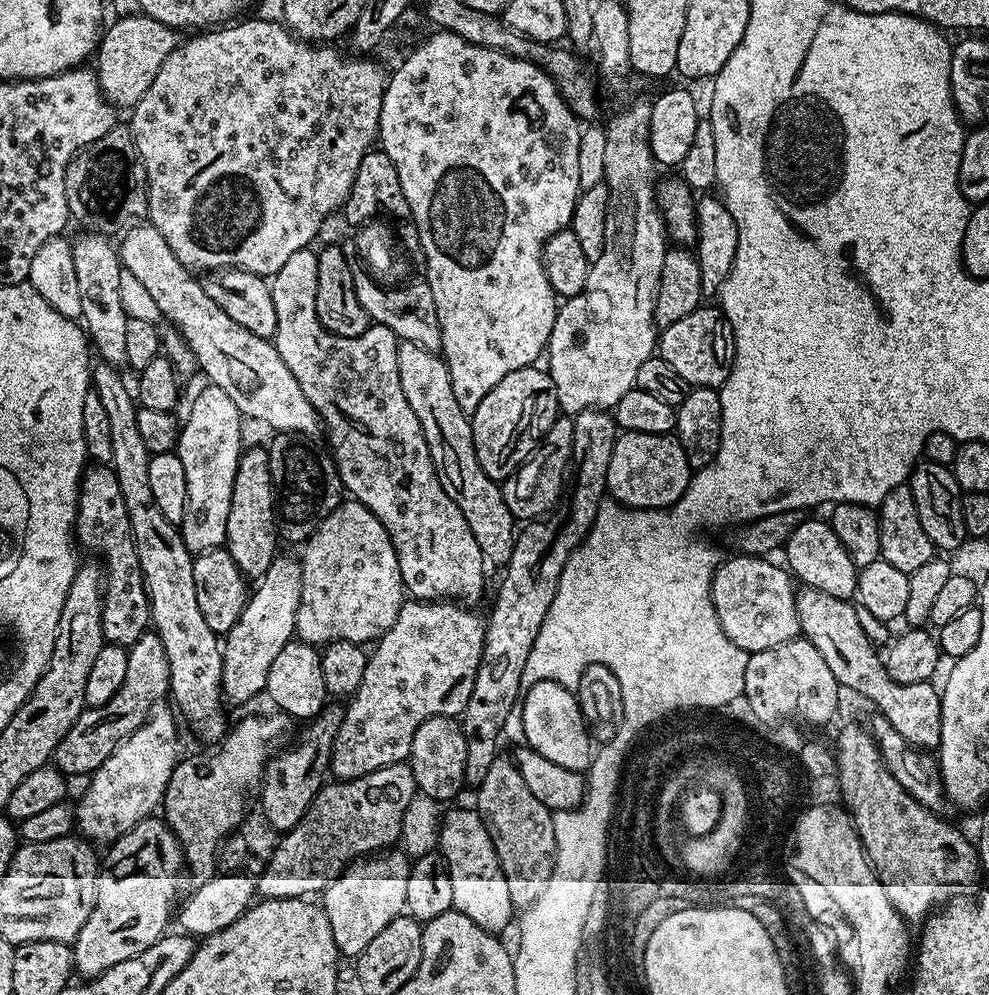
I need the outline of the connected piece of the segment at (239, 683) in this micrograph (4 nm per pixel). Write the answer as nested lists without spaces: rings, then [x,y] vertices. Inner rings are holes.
[[[284,554],[277,555],[270,562],[270,570],[266,570],[266,574],[260,577],[255,588],[242,610],[240,621],[222,640],[222,696],[229,705],[240,704],[259,692],[261,695],[267,689],[270,665],[274,663],[274,658],[278,658],[282,646],[293,639],[302,588],[300,560],[291,560]]]

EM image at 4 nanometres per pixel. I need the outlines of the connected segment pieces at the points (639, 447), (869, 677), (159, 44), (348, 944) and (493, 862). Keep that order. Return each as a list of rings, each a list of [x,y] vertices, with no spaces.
[[[621,431],[612,443],[610,470],[606,474],[607,495],[615,503],[625,504],[631,509],[668,508],[682,498],[693,475],[693,469],[689,468],[686,454],[675,435]]]
[[[804,586],[797,591],[796,609],[803,639],[810,641],[814,650],[822,654],[841,689],[848,691],[849,688],[865,696],[876,707],[875,711],[884,716],[908,744],[921,750],[939,749],[942,738],[941,689],[937,685],[935,688],[932,680],[913,684],[894,682],[884,669],[881,653],[876,653],[879,652],[877,645],[872,644],[862,626],[858,626],[857,605],[852,600],[834,598],[834,594]]]
[[[143,14],[121,16],[113,21],[112,25],[109,23],[103,29],[100,43],[94,53],[94,61],[96,60],[94,71],[100,83],[101,96],[117,110],[123,110],[123,108],[131,110],[136,107],[138,102],[142,102],[142,94],[146,94],[146,90],[150,90],[154,77],[158,75],[158,70],[162,70],[162,62],[166,62],[166,58],[170,58],[170,54],[182,43],[182,40],[181,37],[176,37],[179,36],[177,29]]]
[[[381,850],[349,864],[337,880],[329,882],[328,887],[322,893],[322,907],[326,918],[330,918],[330,931],[334,933],[336,949],[340,952],[341,957],[360,956],[362,950],[366,950],[366,946],[370,946],[370,942],[374,942],[375,936],[385,926],[390,926],[390,922],[394,922],[394,918],[405,911],[409,867],[410,860],[403,851]]]
[[[469,808],[454,809],[448,821],[445,819],[439,825],[438,851],[444,857],[450,874],[450,890],[454,890],[453,909],[466,914],[470,922],[482,926],[486,931],[500,934],[514,915],[510,890],[506,887],[506,874],[502,874],[488,826],[479,811]]]

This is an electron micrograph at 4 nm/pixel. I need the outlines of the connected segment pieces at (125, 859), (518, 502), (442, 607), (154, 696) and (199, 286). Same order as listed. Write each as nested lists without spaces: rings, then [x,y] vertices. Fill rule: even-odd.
[[[149,818],[138,822],[126,834],[122,834],[117,840],[111,841],[109,850],[105,856],[102,856],[102,863],[99,865],[96,874],[96,897],[94,898],[94,910],[90,910],[90,918],[86,918],[86,926],[82,926],[82,930],[78,934],[75,944],[71,945],[72,949],[72,963],[75,971],[80,972],[81,977],[91,978],[93,976],[100,976],[106,970],[110,970],[110,966],[118,966],[118,962],[126,962],[126,958],[134,958],[138,954],[142,954],[142,950],[150,950],[150,946],[154,946],[154,942],[158,942],[160,937],[165,935],[166,929],[164,928],[174,916],[174,906],[172,910],[172,903],[176,900],[176,891],[180,888],[180,868],[185,867],[184,854],[180,851],[180,844],[176,841],[176,835],[170,831],[167,824],[160,818]]]
[[[557,415],[552,428],[539,441],[538,447],[514,474],[502,482],[506,507],[517,522],[539,520],[551,513],[561,503],[566,488],[566,477],[572,463],[574,446],[574,419],[571,415]]]
[[[409,599],[400,605],[400,613],[371,649],[366,674],[358,690],[347,701],[344,721],[332,747],[330,772],[336,780],[362,778],[374,770],[382,770],[391,764],[403,764],[410,754],[410,742],[414,742],[414,730],[435,716],[463,717],[466,702],[470,702],[470,690],[474,690],[474,678],[478,674],[480,659],[484,653],[485,621],[471,612],[471,607],[456,602],[429,602]]]
[[[149,630],[139,636],[135,644],[127,649],[127,654],[126,679],[118,694],[114,694],[110,702],[97,708],[85,707],[74,726],[66,730],[66,738],[62,738],[62,742],[58,742],[58,746],[52,751],[51,763],[65,777],[91,777],[126,737],[147,722],[151,712],[163,701],[160,699],[169,695],[170,670],[166,662],[166,650],[162,650],[162,642],[156,637],[155,631]]]
[[[152,223],[133,224],[123,233],[122,239],[124,241],[119,241],[118,251],[123,271],[134,274],[134,278],[142,282],[142,287],[148,291],[150,298],[154,298],[154,302],[158,305],[161,317],[165,321],[170,320],[175,331],[179,332],[190,346],[196,359],[197,369],[208,375],[207,383],[226,390],[226,395],[233,400],[234,406],[238,406],[241,417],[248,419],[249,416],[250,419],[272,428],[273,433],[298,432],[301,436],[315,437],[316,431],[321,431],[322,421],[319,414],[306,398],[306,394],[302,394],[302,386],[298,386],[298,378],[294,378],[286,362],[282,362],[282,354],[278,354],[275,343],[267,336],[250,334],[246,326],[238,326],[238,322],[234,322],[234,318],[230,318],[230,314],[226,314],[226,310],[222,310],[222,306],[218,306],[218,302],[214,302],[214,298],[206,294],[203,283],[192,277],[195,276],[193,269],[178,262],[174,250],[166,246],[166,238],[158,234],[158,230]]]

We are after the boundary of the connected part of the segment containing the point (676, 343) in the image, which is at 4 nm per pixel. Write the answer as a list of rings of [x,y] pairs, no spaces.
[[[701,306],[674,322],[674,326],[662,329],[658,336],[658,354],[686,378],[689,386],[719,389],[726,382],[736,357],[734,330],[719,307]]]

